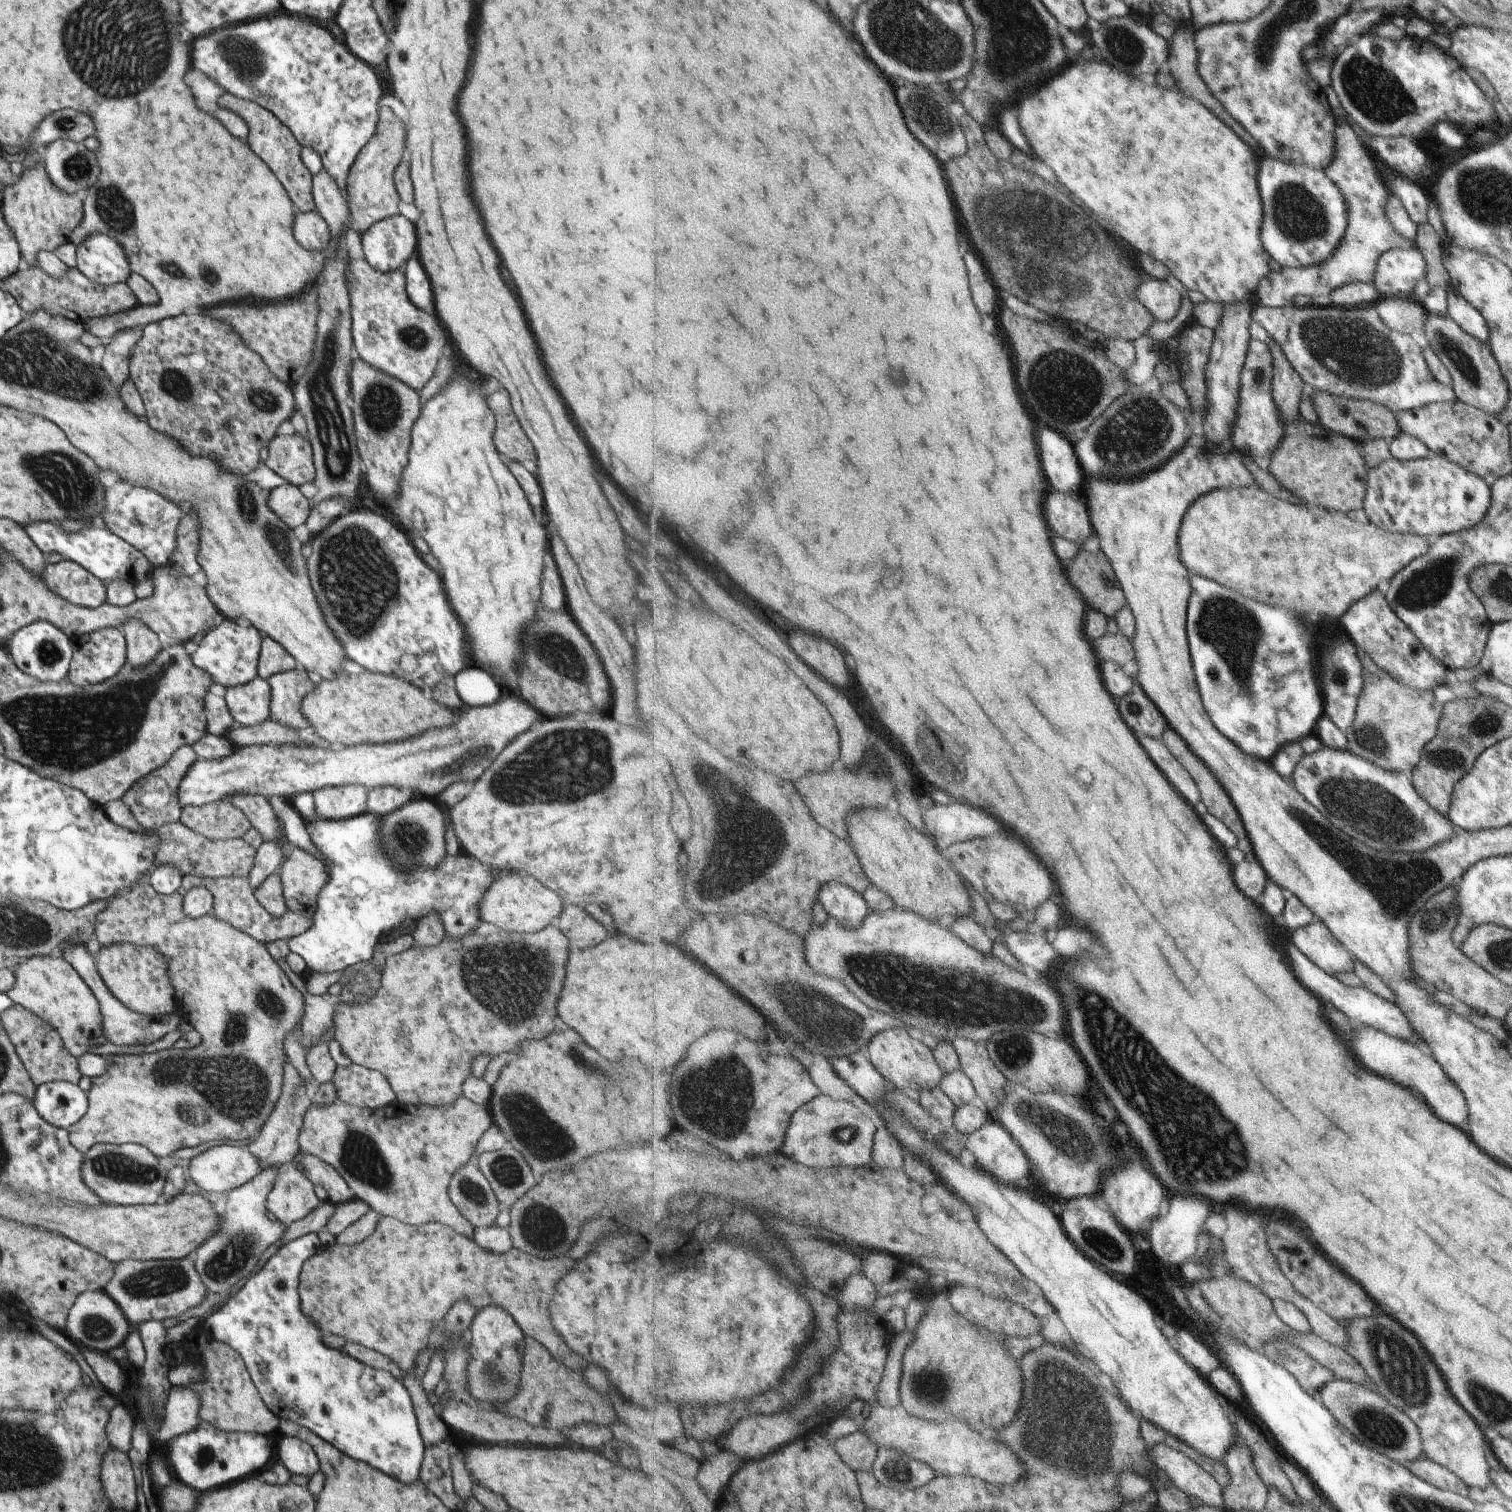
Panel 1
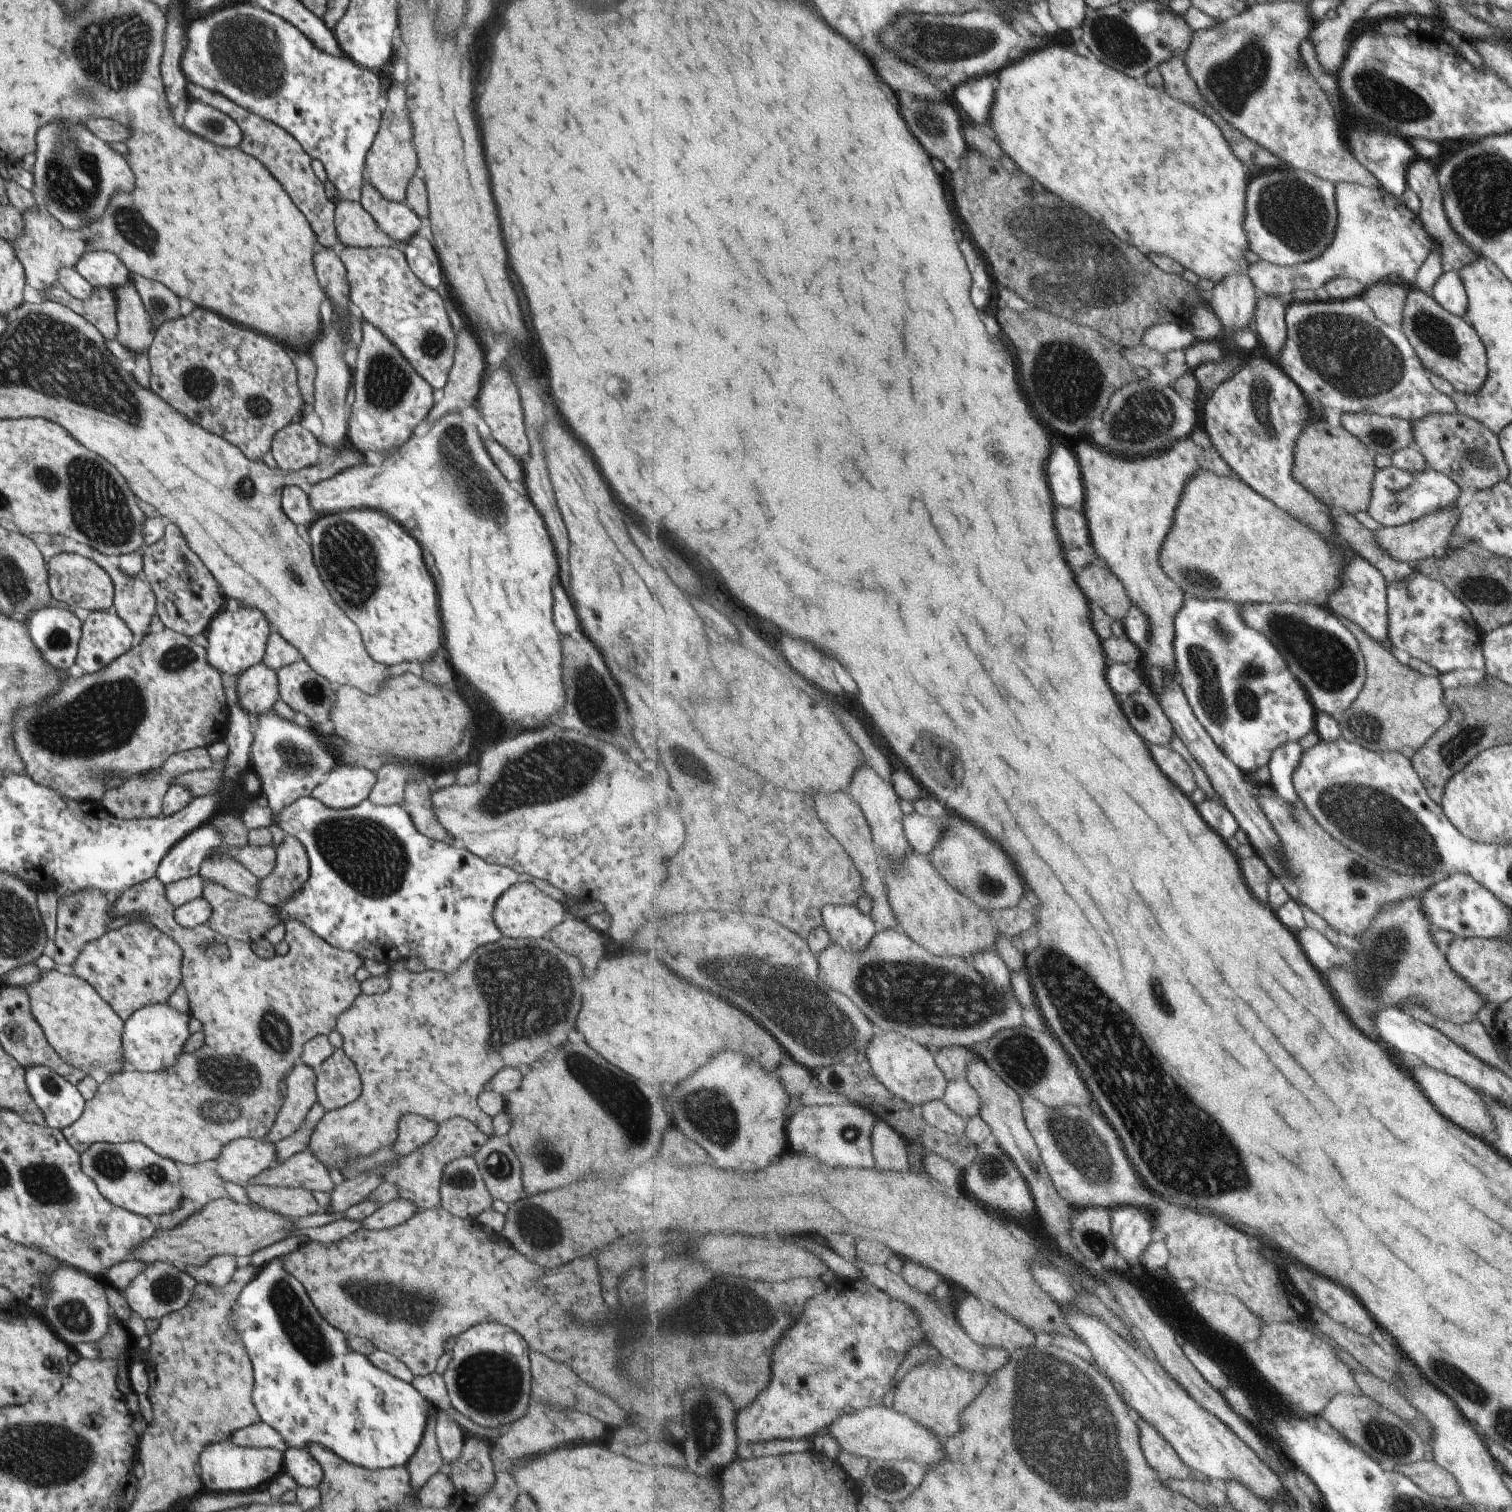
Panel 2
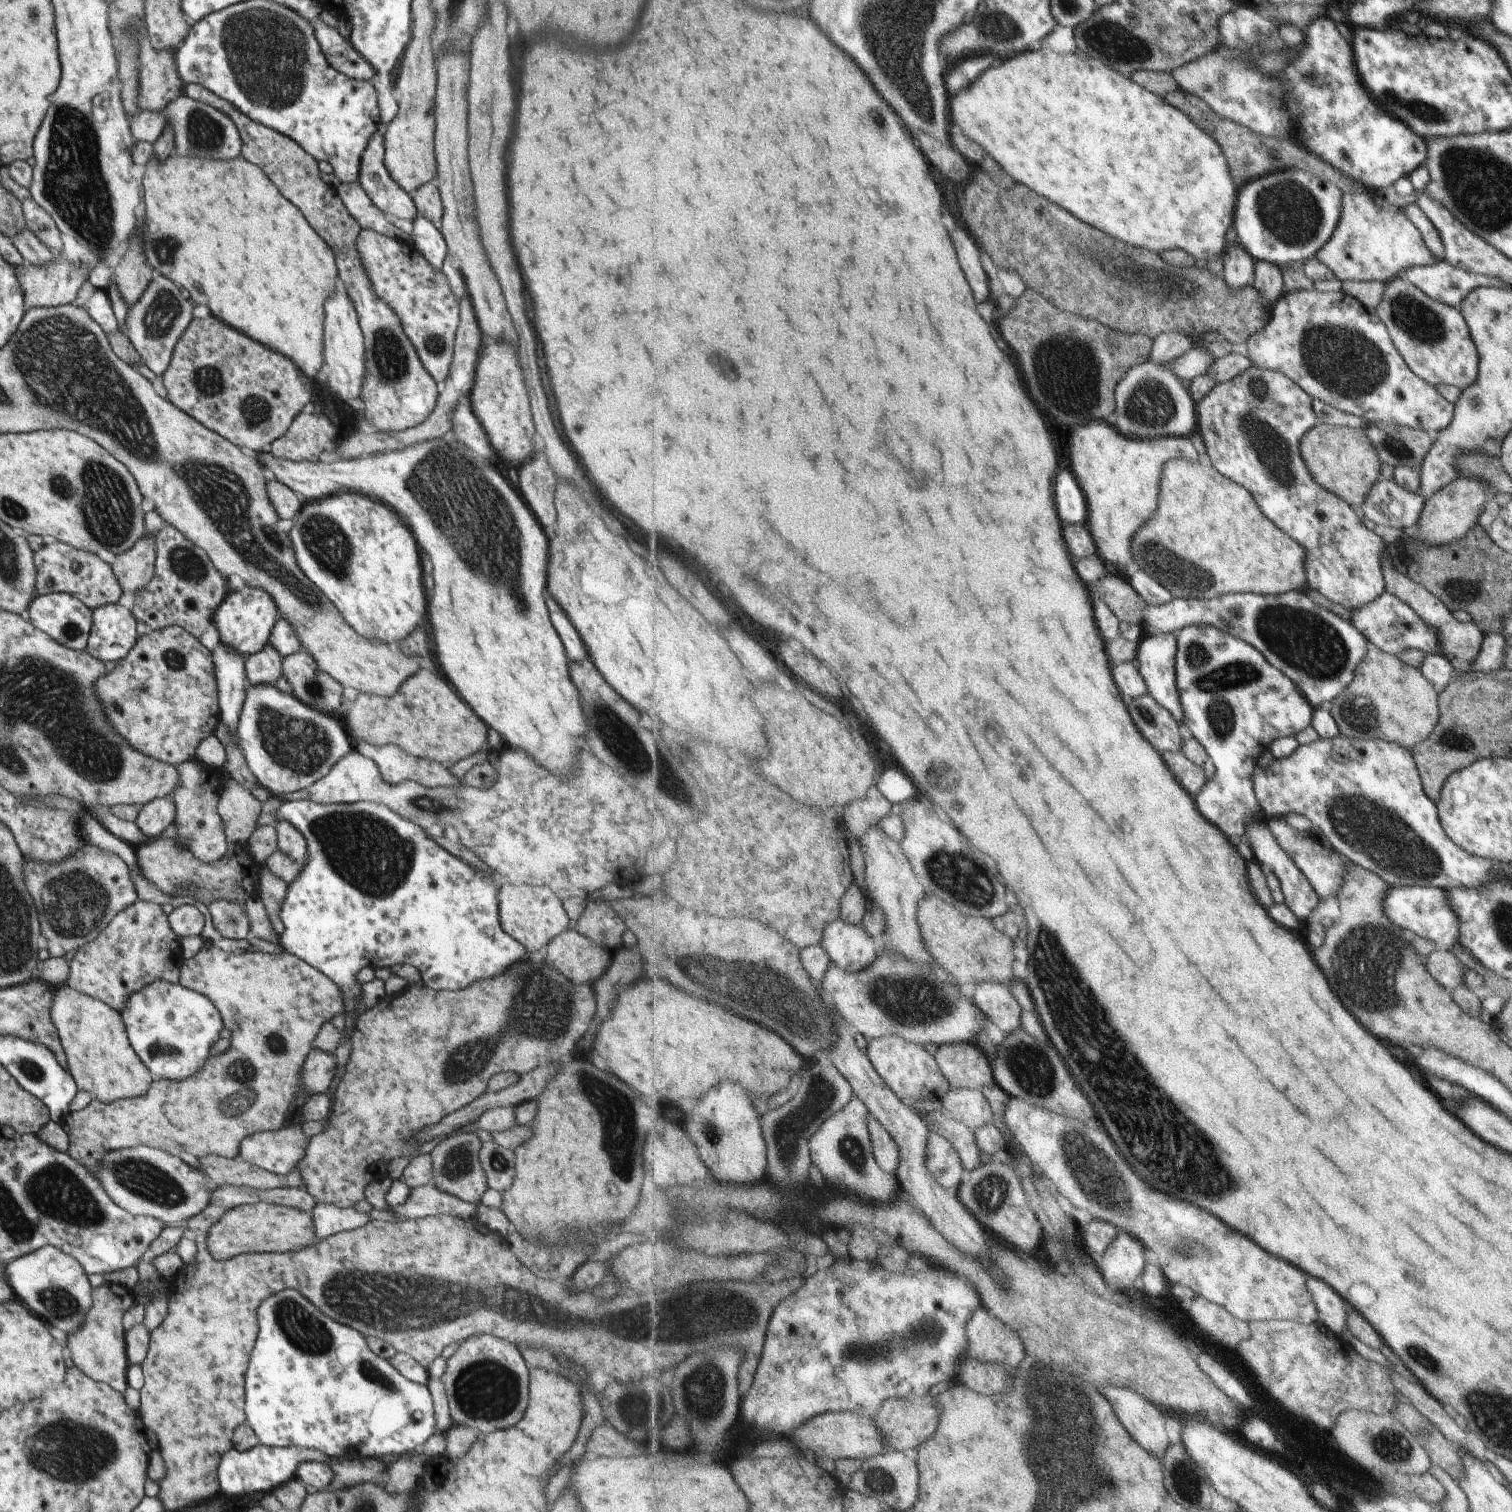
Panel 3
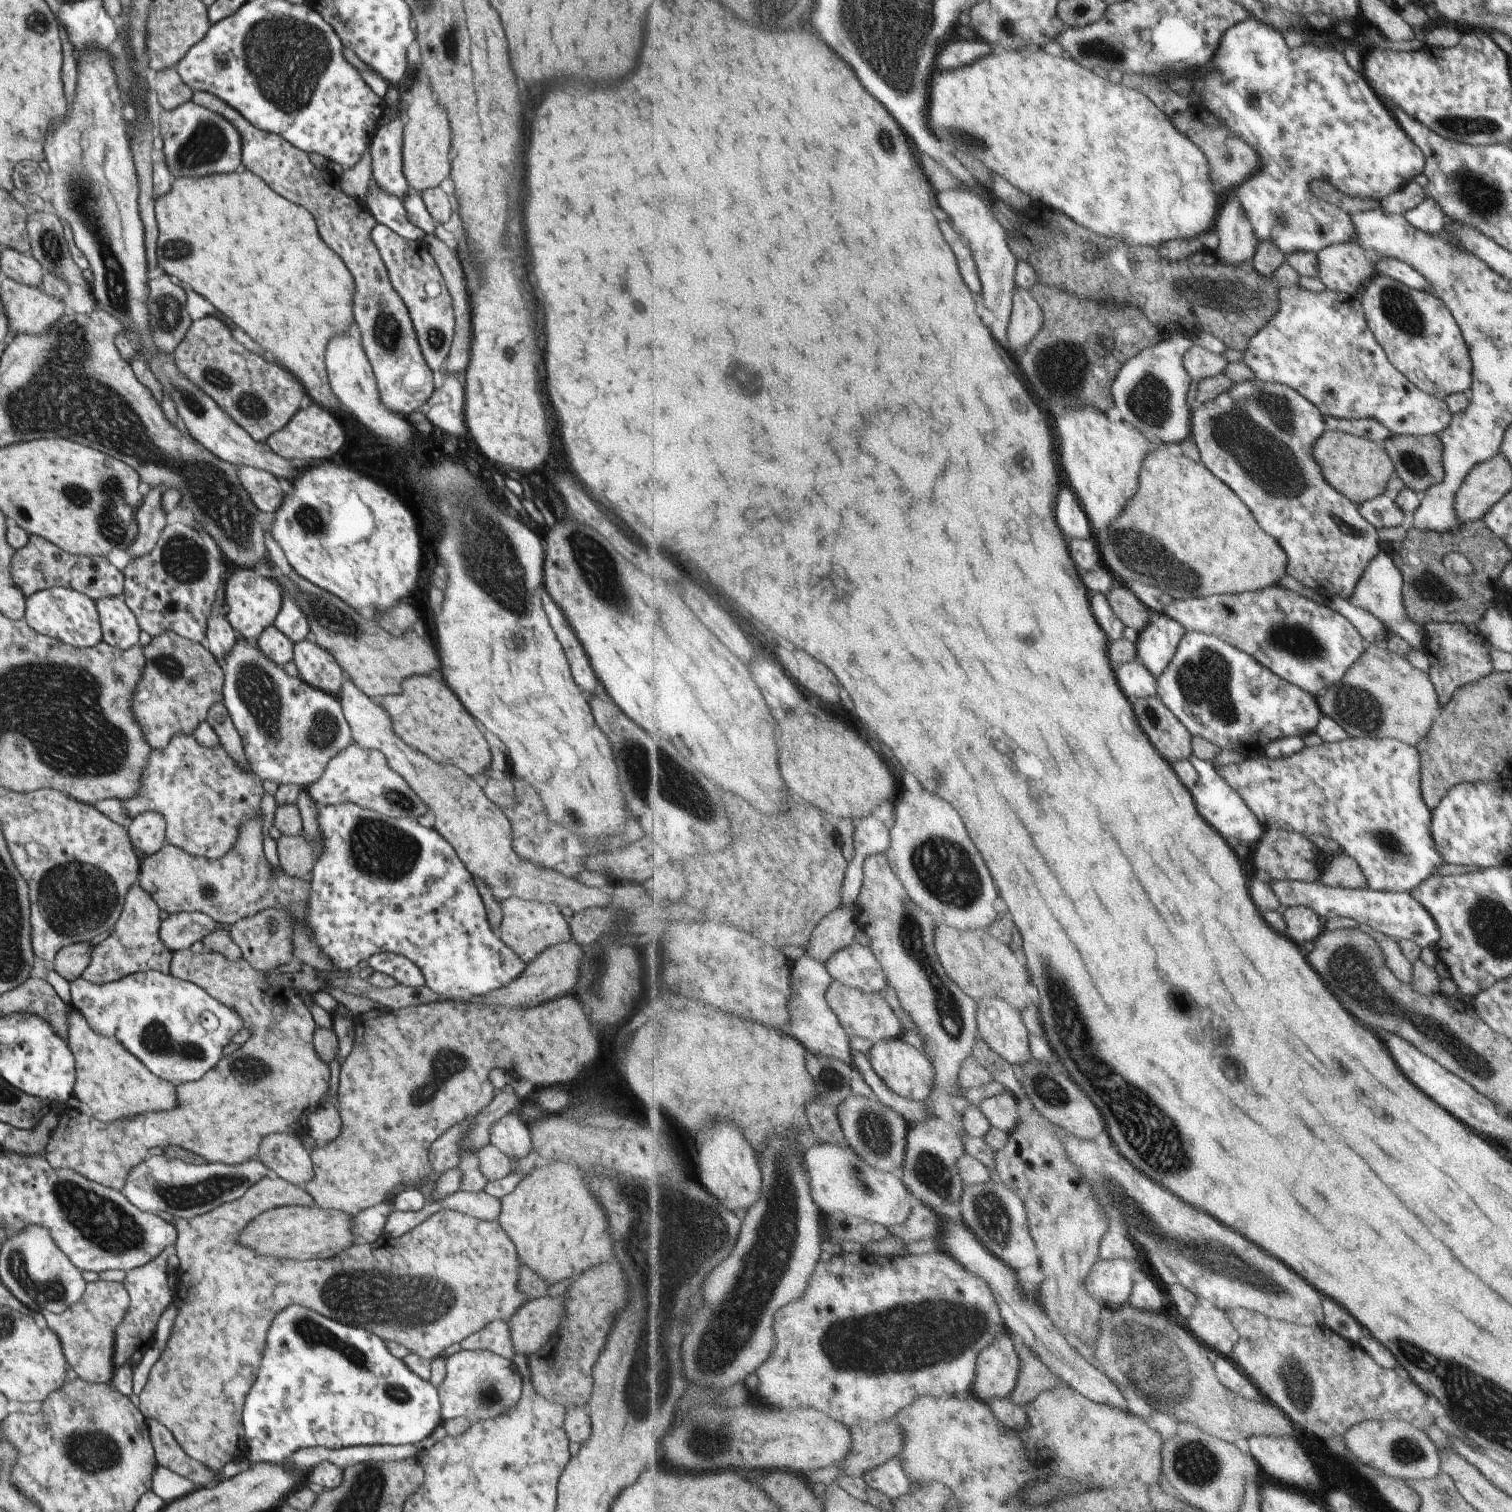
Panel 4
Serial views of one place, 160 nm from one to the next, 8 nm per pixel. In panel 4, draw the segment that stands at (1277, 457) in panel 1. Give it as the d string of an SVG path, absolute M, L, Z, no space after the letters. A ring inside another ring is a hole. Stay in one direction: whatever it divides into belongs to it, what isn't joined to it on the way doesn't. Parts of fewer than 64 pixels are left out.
M1326 430L1314 443L1313 454L1320 466L1320 473L1329 486L1357 506L1381 496L1394 467L1392 459L1381 444L1341 431Z

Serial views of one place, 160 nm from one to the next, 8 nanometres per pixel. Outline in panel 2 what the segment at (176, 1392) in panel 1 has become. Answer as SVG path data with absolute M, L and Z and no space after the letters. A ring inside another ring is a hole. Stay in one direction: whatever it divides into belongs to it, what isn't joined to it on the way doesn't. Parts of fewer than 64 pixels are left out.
M261 1421L250 1424L248 1427L241 1428L238 1433L231 1437L230 1441L236 1441L239 1446L244 1448L269 1447L280 1452L287 1449L286 1444L283 1444L283 1440L281 1440L281 1436L279 1436L273 1428Z

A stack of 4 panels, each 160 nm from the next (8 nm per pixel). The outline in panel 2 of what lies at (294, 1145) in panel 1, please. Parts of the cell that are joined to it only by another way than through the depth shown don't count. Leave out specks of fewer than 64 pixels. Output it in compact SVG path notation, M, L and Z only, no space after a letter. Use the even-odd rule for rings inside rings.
M297 1062L284 1078L285 1094L281 1108L263 1140L275 1144L296 1133L300 1122L316 1101L314 1084L316 1071L305 1063Z

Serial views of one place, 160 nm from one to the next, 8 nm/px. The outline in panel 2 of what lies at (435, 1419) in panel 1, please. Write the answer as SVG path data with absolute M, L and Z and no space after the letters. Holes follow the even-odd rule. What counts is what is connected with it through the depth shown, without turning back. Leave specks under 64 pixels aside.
M430 1406L430 1415L422 1439L404 1464L413 1495L427 1482L428 1478L442 1470L440 1466L443 1460L434 1435L434 1422L434 1406Z

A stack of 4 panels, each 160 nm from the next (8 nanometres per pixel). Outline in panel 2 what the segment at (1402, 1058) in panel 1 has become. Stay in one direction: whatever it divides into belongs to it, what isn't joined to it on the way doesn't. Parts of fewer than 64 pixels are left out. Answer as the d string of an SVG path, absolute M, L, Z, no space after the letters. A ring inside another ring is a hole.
M1410 1061L1413 1066L1413 1076L1417 1078L1417 1082L1421 1082L1421 1090L1425 1090L1425 1094L1429 1094L1429 1098L1433 1098L1433 1106L1437 1106L1437 1110L1441 1110L1441 1114L1445 1114L1445 1118L1453 1118L1453 1122L1457 1122L1457 1126L1465 1126L1465 1130L1469 1130L1471 1134L1477 1136L1485 1136L1493 1132L1493 1120L1487 1114L1486 1104L1484 1100L1477 1094L1472 1087L1468 1087L1460 1079L1444 1072L1423 1065L1418 1061Z

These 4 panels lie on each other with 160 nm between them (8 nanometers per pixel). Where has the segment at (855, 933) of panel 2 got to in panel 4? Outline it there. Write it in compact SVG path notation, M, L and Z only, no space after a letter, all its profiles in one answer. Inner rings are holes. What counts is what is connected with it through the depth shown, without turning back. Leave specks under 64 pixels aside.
M855 943L853 946L841 949L834 954L827 966L828 973L841 984L859 989L866 993L885 993L888 982L881 963L869 946L861 946Z

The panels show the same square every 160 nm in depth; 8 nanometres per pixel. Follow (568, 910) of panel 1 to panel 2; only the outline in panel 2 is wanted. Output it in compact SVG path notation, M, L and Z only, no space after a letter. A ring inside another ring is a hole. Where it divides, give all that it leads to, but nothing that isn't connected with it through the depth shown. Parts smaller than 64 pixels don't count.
M567 910L563 918L549 931L549 940L566 955L581 962L581 966L595 968L603 956L606 937L593 930L585 921L574 919Z

